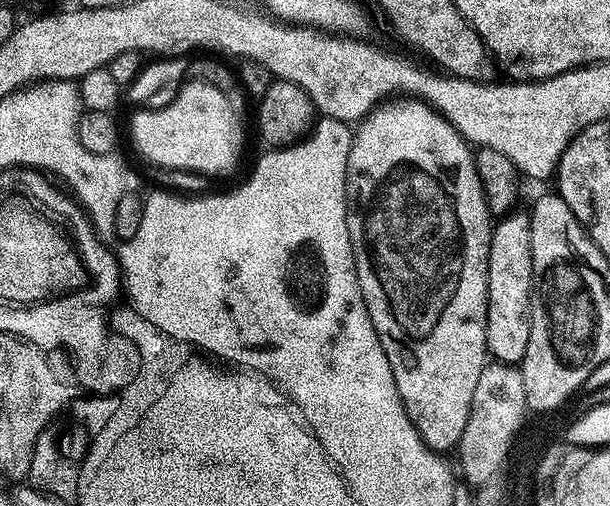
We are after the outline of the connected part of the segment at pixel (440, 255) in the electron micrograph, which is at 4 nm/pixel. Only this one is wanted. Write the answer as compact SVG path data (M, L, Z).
M393 98L373 109L364 120L356 125L351 154L347 158L345 175L345 209L347 210L347 234L351 238L351 250L355 258L355 270L359 278L359 290L383 342L383 354L391 362L391 374L399 390L399 398L421 435L421 440L438 454L456 449L461 442L463 426L467 426L467 414L471 414L471 398L475 398L475 386L479 374L483 374L487 363L487 274L488 256L494 225L491 223L489 207L483 194L483 186L477 173L477 157L468 140L457 132L451 122L440 112L420 98Z

